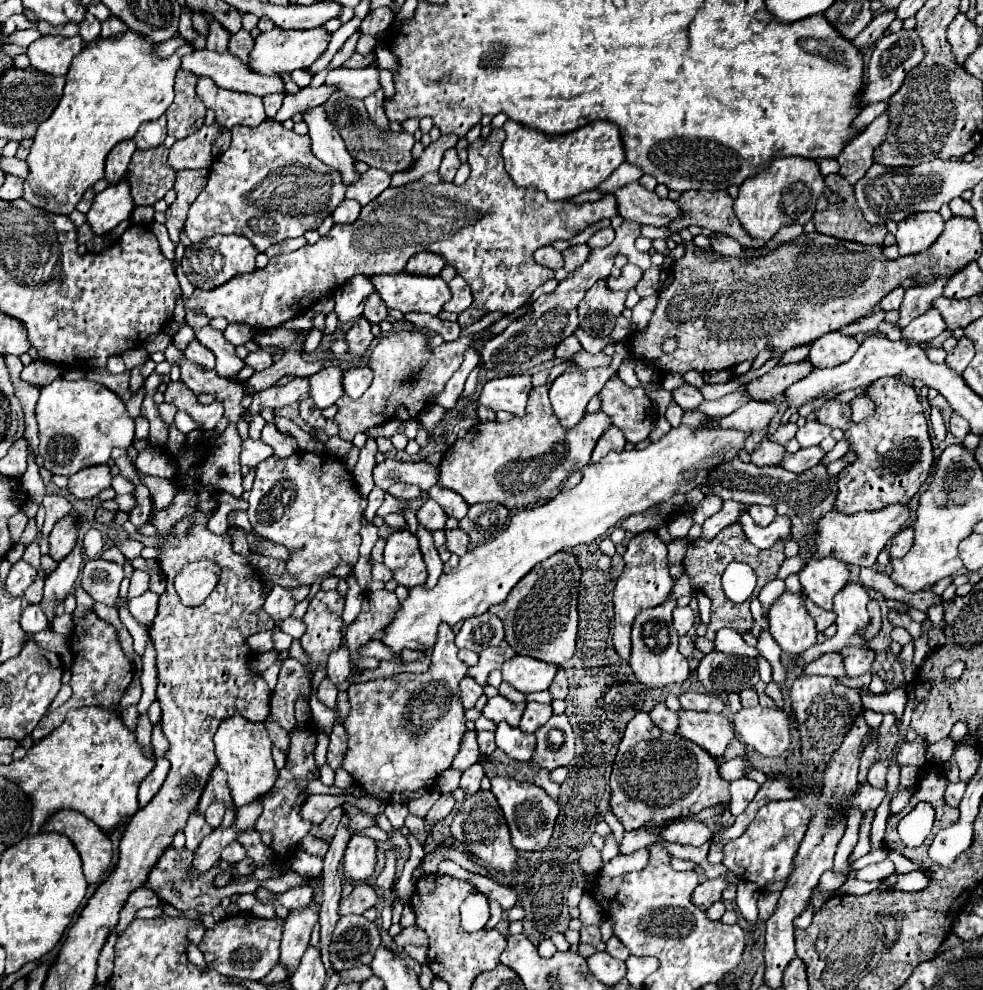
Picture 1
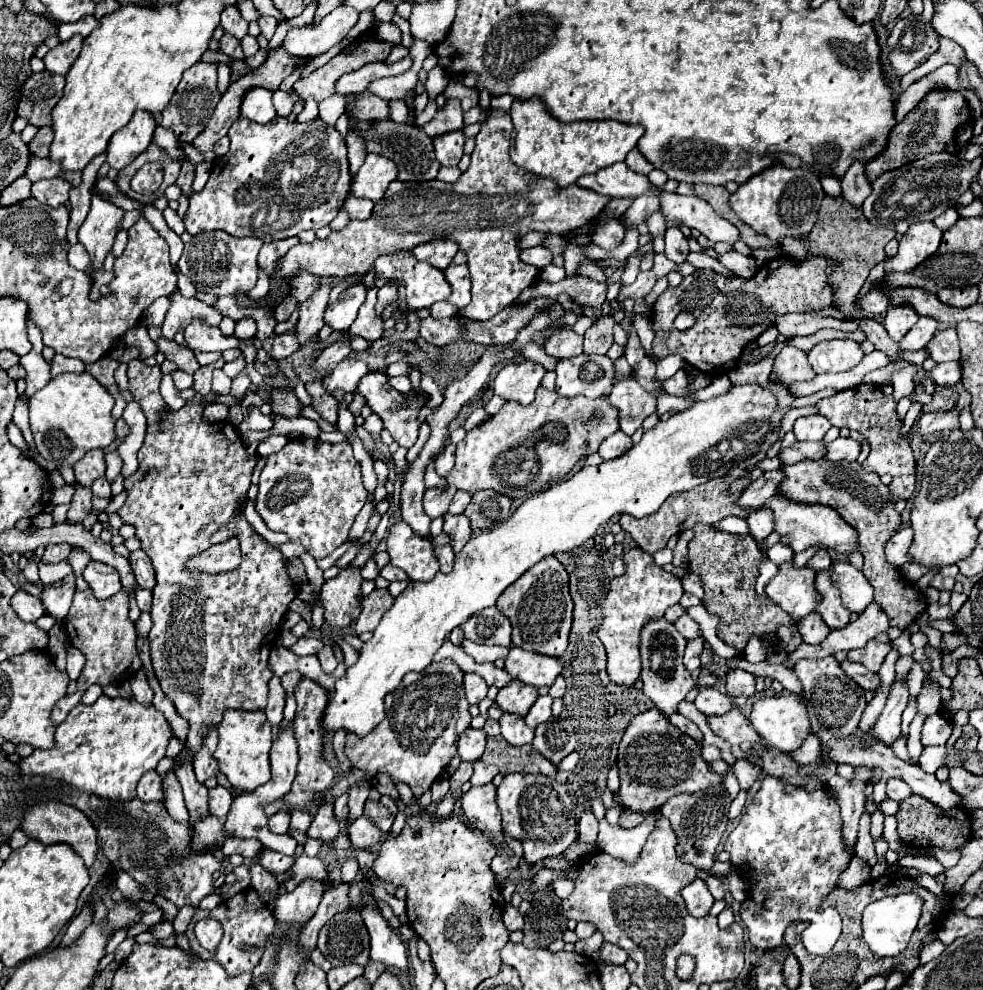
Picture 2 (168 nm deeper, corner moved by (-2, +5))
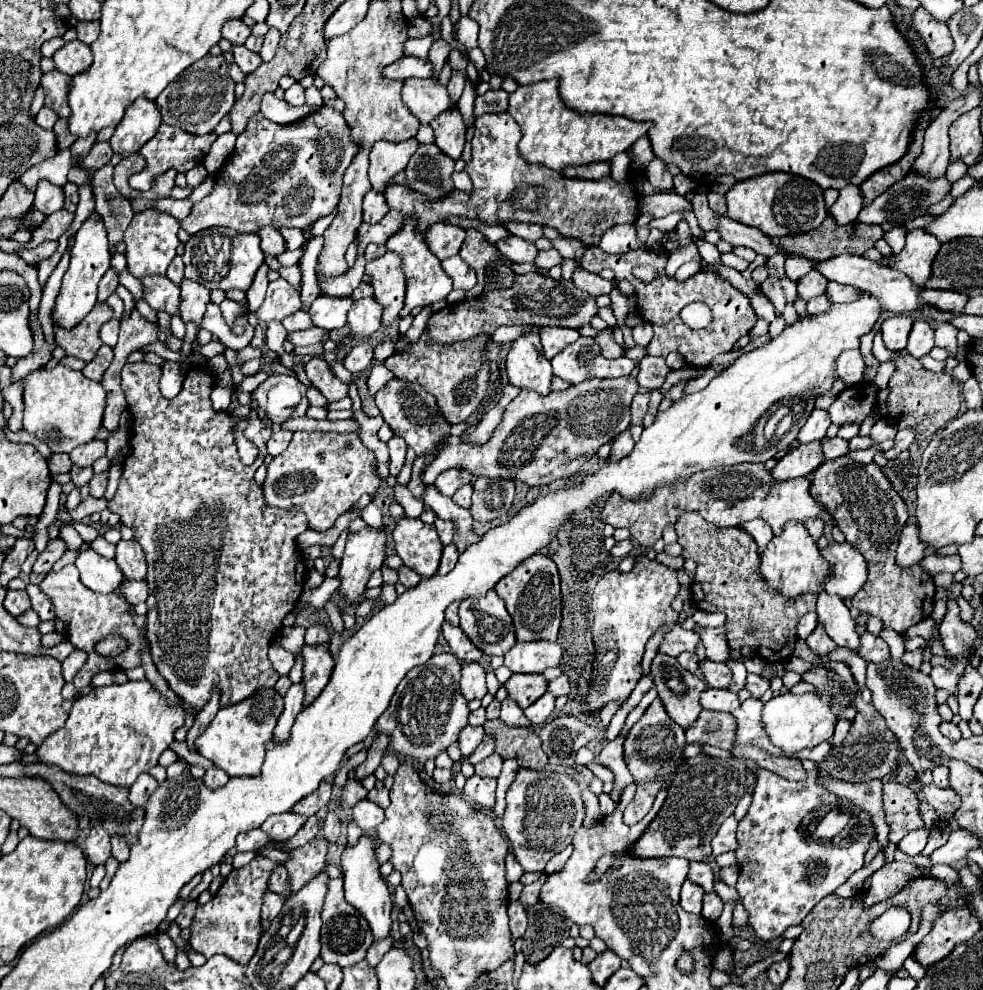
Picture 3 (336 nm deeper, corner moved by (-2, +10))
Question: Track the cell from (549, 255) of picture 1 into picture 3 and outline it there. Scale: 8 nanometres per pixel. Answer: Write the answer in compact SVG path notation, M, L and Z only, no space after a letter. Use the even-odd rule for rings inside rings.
M518 236L498 240L496 248L512 262L534 262L534 258L538 254L538 248L534 244L526 242L524 238L518 238Z

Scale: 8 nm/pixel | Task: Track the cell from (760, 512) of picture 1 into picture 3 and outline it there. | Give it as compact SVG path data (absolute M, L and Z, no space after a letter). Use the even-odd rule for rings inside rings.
M752 520L752 522L744 522L742 524L742 528L756 540L756 544L758 544L758 550L764 550L766 546L768 546L768 542L772 540L772 530L770 530L770 526L766 526L766 522L762 522L762 520Z

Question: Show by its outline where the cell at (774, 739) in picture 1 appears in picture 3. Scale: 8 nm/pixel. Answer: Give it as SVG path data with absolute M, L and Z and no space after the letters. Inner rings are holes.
M816 692L778 694L772 700L768 700L762 710L762 722L770 740L774 742L774 746L780 746L786 756L830 740L834 734L834 726L838 722L838 718L834 716L836 714L832 712L830 704L824 702Z

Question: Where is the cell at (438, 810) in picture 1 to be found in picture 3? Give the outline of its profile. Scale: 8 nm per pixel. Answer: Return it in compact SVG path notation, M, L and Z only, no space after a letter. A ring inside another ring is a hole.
M486 734L484 736L484 740L480 742L480 746L476 748L476 752L470 756L470 758L466 758L470 764L476 764L476 762L480 762L482 758L486 758L486 756L490 756L494 752L494 738L490 736L490 734Z

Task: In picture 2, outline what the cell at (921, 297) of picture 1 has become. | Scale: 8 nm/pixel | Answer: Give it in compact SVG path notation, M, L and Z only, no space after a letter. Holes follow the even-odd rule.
M902 303L902 305L894 305L888 309L884 327L894 341L900 341L918 319L920 319L920 315L914 311L914 307Z

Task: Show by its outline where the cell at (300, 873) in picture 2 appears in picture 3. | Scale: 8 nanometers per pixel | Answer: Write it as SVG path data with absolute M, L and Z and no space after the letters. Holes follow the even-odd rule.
M342 878L330 880L328 882L328 894L326 894L326 902L324 902L324 910L322 910L322 934L320 934L320 942L322 942L322 952L320 958L324 962L334 962L338 966L352 966L360 960L366 958L366 952L370 948L370 944L374 942L372 930L366 922L366 918L344 900L344 890L342 890Z

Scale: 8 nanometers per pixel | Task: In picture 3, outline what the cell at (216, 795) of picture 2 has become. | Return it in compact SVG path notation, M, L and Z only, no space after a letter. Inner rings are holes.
M216 766L208 768L208 770L206 770L206 776L204 776L204 782L206 782L206 786L212 786L212 790L216 790L216 788L222 788L222 786L224 786L228 780L230 780L230 776L228 776L224 770L216 768Z

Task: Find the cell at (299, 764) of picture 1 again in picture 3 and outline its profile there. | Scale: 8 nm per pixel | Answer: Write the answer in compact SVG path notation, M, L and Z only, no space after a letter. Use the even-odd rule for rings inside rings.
M326 644L320 646L304 646L304 686L306 686L306 698L304 704L310 704L326 686L332 668L334 668L334 658L330 654L330 648Z

